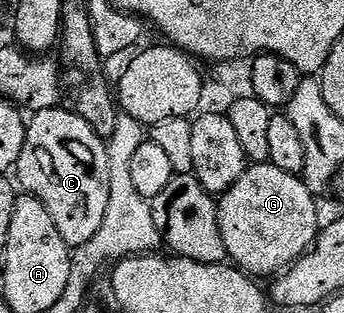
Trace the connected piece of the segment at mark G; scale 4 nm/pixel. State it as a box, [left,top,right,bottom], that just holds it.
[218,163,320,279]

